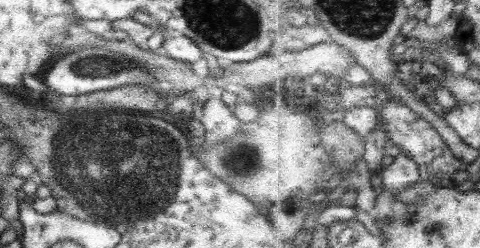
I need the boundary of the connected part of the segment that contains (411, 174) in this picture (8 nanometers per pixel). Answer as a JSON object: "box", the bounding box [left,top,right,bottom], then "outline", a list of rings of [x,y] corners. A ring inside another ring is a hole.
{"box":[382,154,421,195],"outline":[[[398,154],[383,171],[382,184],[394,195],[421,181],[419,165],[411,157]]]}

